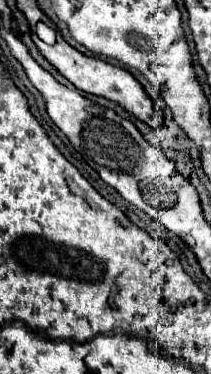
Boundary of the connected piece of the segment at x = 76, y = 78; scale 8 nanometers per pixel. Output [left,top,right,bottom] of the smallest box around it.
[38,31,162,129]

